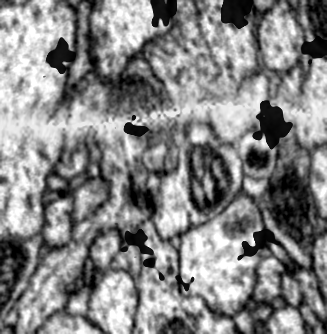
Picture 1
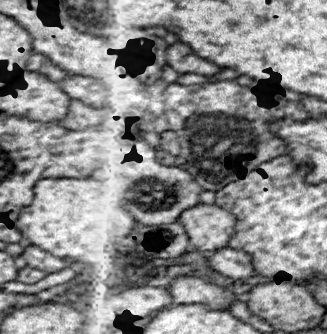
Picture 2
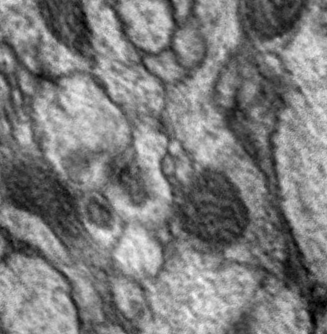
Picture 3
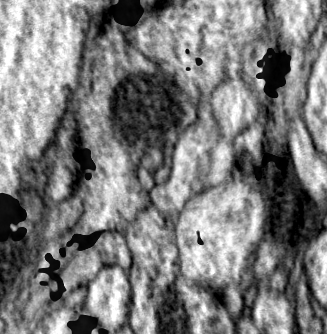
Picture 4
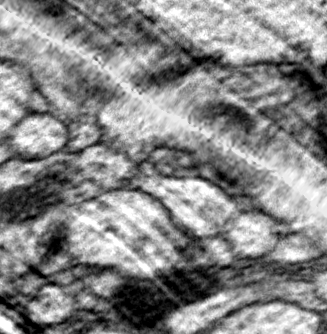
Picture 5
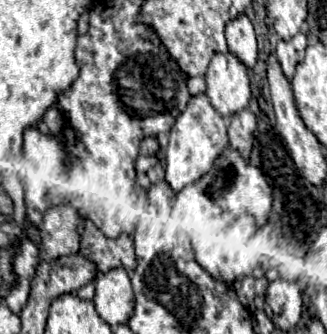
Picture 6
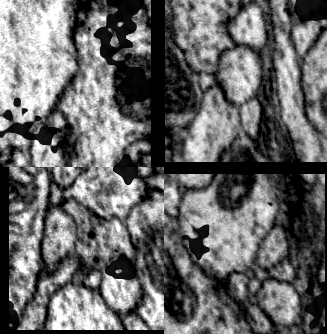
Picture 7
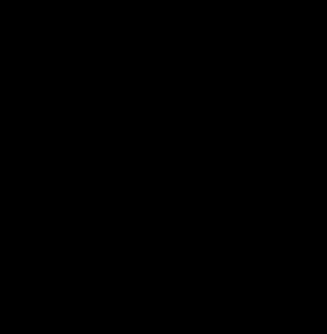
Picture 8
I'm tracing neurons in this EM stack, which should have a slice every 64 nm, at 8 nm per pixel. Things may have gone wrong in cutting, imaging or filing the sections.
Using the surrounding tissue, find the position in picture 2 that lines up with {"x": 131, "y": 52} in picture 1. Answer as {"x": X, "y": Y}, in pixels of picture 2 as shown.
{"x": 278, "y": 144}

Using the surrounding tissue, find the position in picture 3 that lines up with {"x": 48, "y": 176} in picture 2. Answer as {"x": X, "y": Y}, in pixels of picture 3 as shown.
{"x": 93, "y": 73}

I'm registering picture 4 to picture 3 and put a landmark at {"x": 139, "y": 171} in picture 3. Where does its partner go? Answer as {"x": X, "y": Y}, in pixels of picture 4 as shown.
{"x": 192, "y": 183}

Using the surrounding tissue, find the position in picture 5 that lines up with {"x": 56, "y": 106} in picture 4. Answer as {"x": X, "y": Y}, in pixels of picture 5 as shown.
{"x": 200, "y": 48}

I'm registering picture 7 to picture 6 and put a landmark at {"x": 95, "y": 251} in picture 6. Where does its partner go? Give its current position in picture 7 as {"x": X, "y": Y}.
{"x": 93, "y": 241}

